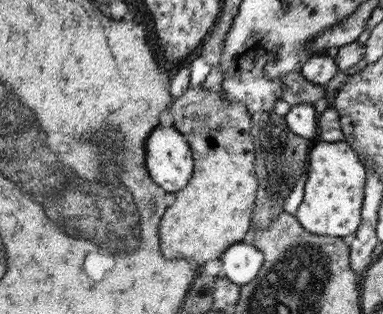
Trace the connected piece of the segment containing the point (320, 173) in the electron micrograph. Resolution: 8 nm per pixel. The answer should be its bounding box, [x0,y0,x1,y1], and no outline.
[296,139,366,239]

